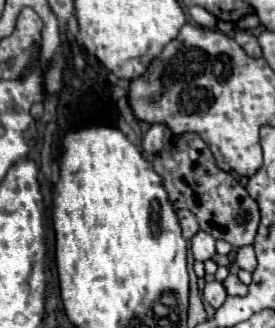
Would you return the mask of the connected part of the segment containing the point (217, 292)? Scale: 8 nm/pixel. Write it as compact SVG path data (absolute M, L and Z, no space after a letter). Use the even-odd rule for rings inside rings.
M213 281L213 283L207 283L207 285L205 285L203 297L205 297L205 301L209 301L209 305L211 305L213 309L219 309L219 307L225 303L225 299L227 299L227 291L225 291L223 283Z

